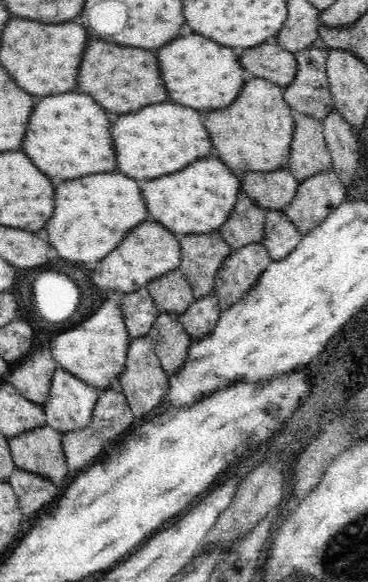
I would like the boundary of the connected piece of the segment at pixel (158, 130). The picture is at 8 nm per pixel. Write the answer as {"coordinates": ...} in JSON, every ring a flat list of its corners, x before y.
{"coordinates":[[165,102,145,106,145,109,129,115,121,115,113,123,111,138,113,150,117,154,116,172,133,180,172,175,201,157,215,154,209,131,205,131,199,110]]}

